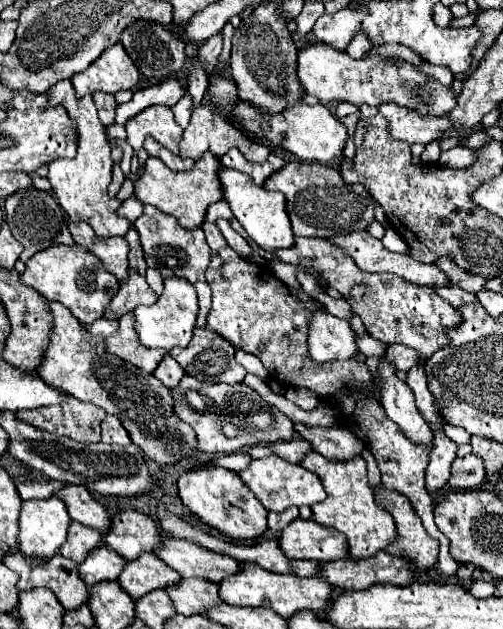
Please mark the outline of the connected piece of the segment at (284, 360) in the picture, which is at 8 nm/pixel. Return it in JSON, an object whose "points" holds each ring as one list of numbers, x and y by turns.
{"points":[[203,223,207,243,211,247,211,263,207,267,207,283,213,291,211,311,207,315,207,325,221,337,229,339,235,349,243,349,261,359,269,377,283,387,305,387,313,391,321,401,331,401,339,413,341,423,349,427,373,453,377,467,381,471,381,485,385,489,397,491,411,501,413,511,421,517,427,533,439,541,439,561,437,571,445,577,455,577,459,565,449,555,449,541,437,529,433,521,433,501,423,487,423,471,427,467,431,443,413,443,399,427,385,415,381,401,369,389,373,375,365,363,331,361,317,363,309,359,307,353,307,319,305,307,291,295,291,291,269,271,243,257,239,257,225,241,215,223]]}

